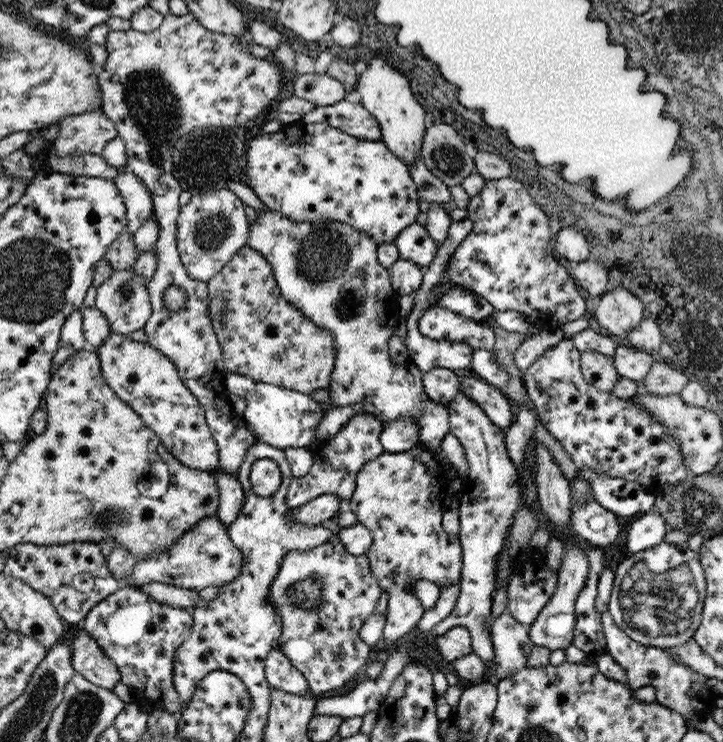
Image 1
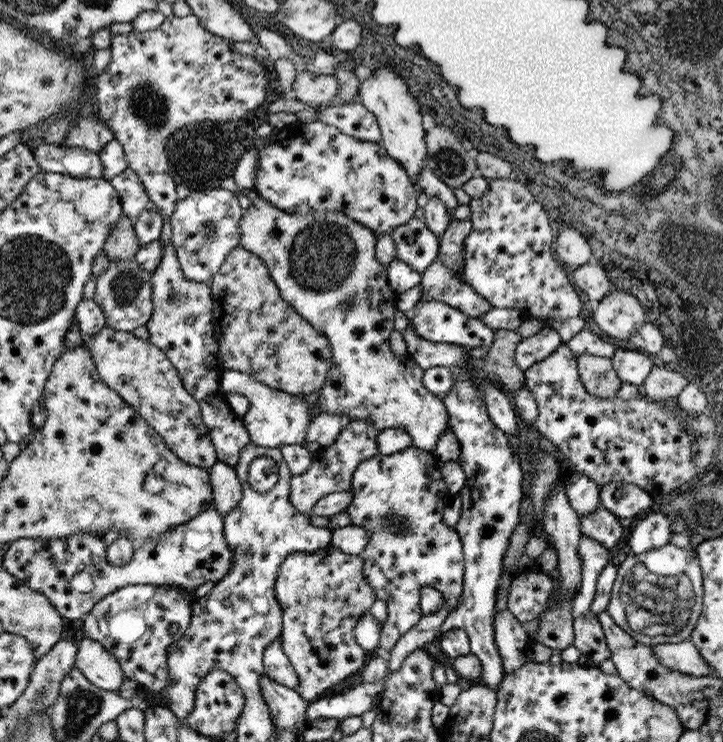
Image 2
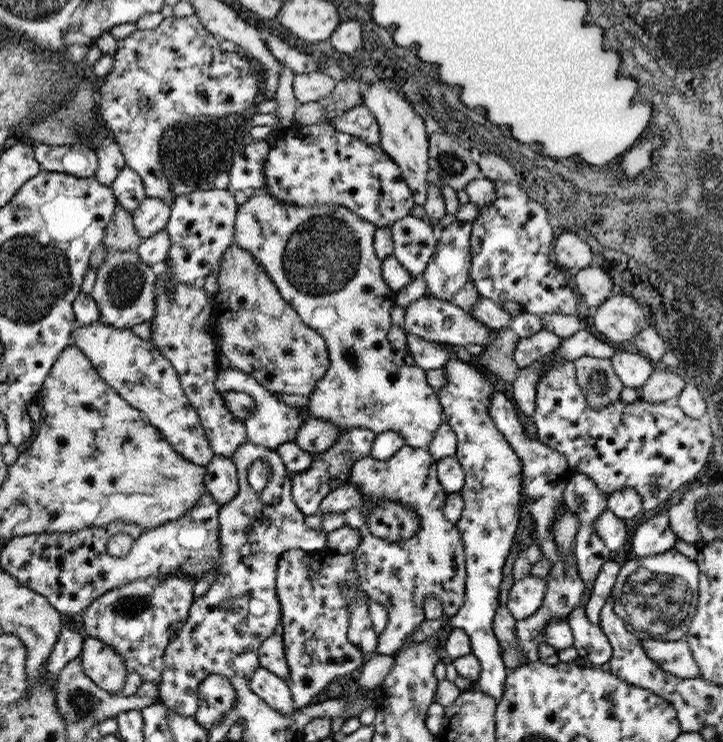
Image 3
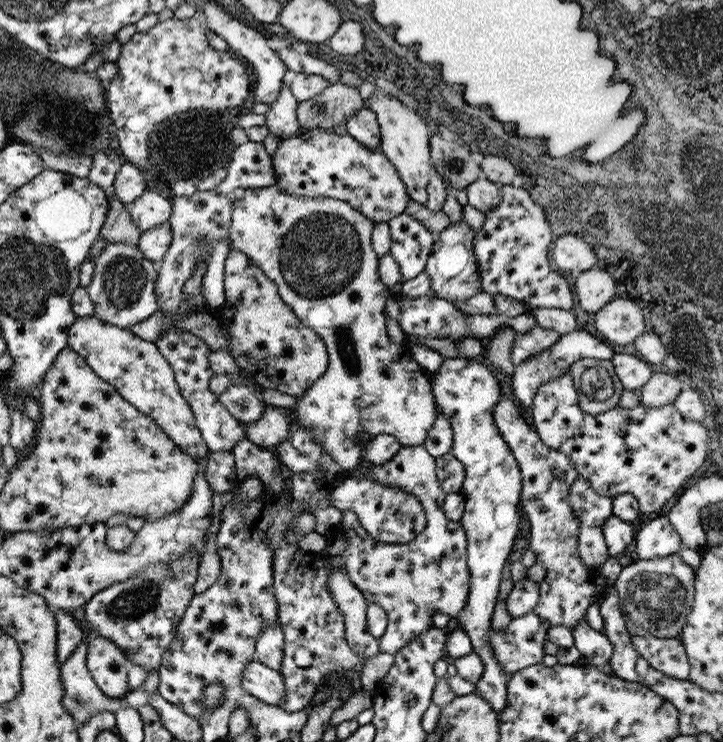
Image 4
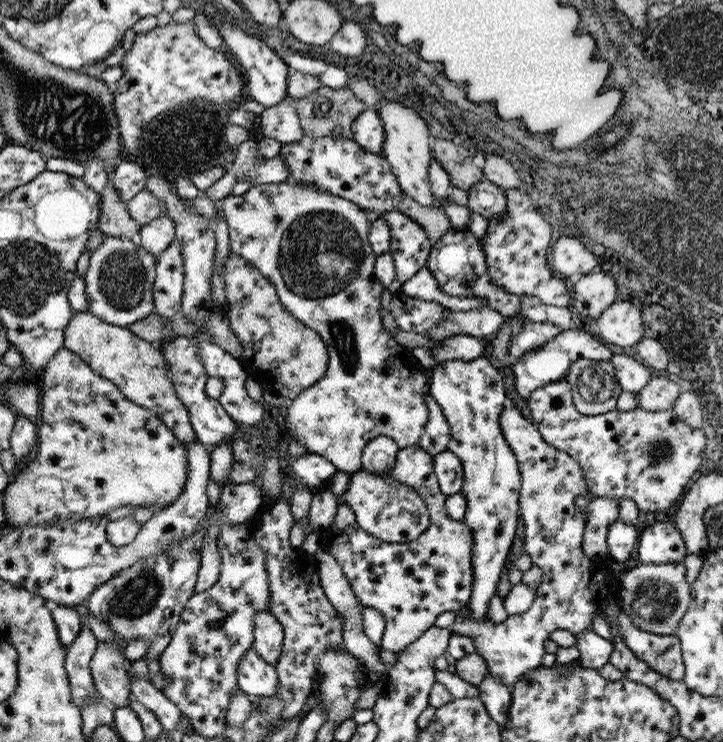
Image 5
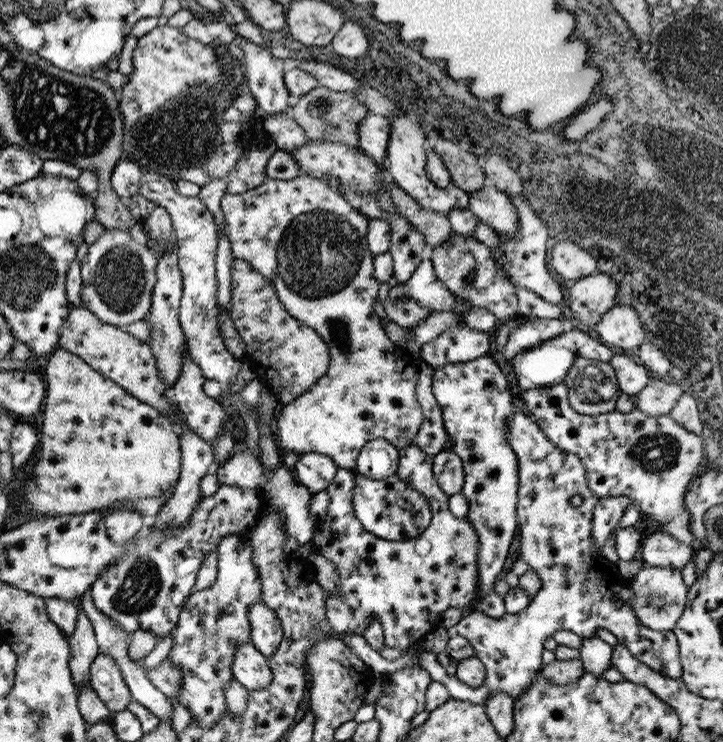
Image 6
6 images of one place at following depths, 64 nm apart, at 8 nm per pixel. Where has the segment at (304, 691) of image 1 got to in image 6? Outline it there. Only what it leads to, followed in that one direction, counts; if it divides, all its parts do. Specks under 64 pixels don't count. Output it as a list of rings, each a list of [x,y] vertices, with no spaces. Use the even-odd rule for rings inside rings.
[[[253,602],[253,606],[249,606],[247,620],[251,620],[251,646],[269,660],[283,638],[281,622],[263,602]]]

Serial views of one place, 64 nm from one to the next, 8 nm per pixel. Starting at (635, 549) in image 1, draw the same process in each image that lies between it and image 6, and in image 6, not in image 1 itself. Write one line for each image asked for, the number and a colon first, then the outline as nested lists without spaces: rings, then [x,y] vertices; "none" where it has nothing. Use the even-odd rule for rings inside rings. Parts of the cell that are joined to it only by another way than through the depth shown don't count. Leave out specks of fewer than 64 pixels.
2: [[[651,510],[649,516],[639,520],[631,528],[627,546],[631,548],[631,554],[639,556],[645,552],[657,552],[659,548],[669,544],[669,538],[671,538],[671,520],[665,514]]]
3: [[[655,514],[647,518],[643,524],[639,524],[631,534],[631,550],[637,558],[663,554],[667,550],[675,548],[675,532],[671,530],[671,522],[667,514]]]
4: [[[657,516],[635,532],[635,556],[637,560],[655,560],[679,554],[683,542],[675,532],[669,516]]]
5: [[[655,520],[639,534],[637,560],[641,564],[681,564],[687,548],[681,532],[671,524],[671,520]]]
6: [[[657,526],[653,534],[643,538],[639,554],[641,562],[645,562],[645,566],[649,568],[683,570],[683,566],[695,556],[695,550],[681,544],[669,532],[661,530],[661,526]]]

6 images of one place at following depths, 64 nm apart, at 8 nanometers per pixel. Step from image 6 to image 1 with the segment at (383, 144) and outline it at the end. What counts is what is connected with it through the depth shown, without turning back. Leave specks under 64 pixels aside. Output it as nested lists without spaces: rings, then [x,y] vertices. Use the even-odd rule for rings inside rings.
[[[337,102],[333,106],[321,106],[313,108],[313,112],[303,114],[301,118],[305,124],[327,124],[335,130],[341,130],[343,134],[349,134],[359,140],[367,142],[381,142],[379,124],[375,118],[365,110],[365,106],[351,104],[351,102]]]

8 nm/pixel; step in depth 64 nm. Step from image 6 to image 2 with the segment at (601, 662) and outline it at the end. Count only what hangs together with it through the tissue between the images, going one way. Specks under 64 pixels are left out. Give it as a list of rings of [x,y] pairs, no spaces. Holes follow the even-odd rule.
[[[583,474],[565,476],[565,494],[567,494],[569,506],[579,516],[587,516],[593,510],[603,506],[599,500],[599,486],[589,476],[583,476]],[[581,536],[579,540],[579,558],[581,558],[581,584],[579,584],[579,590],[577,590],[577,596],[573,598],[573,604],[571,604],[571,626],[573,626],[573,648],[577,648],[581,652],[581,664],[585,666],[599,666],[603,660],[609,660],[611,658],[611,650],[607,650],[607,644],[605,644],[605,636],[603,636],[603,630],[597,622],[597,612],[593,612],[589,606],[593,602],[593,596],[595,596],[595,588],[597,588],[597,578],[601,574],[601,570],[607,566],[607,548],[601,546],[597,540],[593,538],[587,538],[587,536]]]

